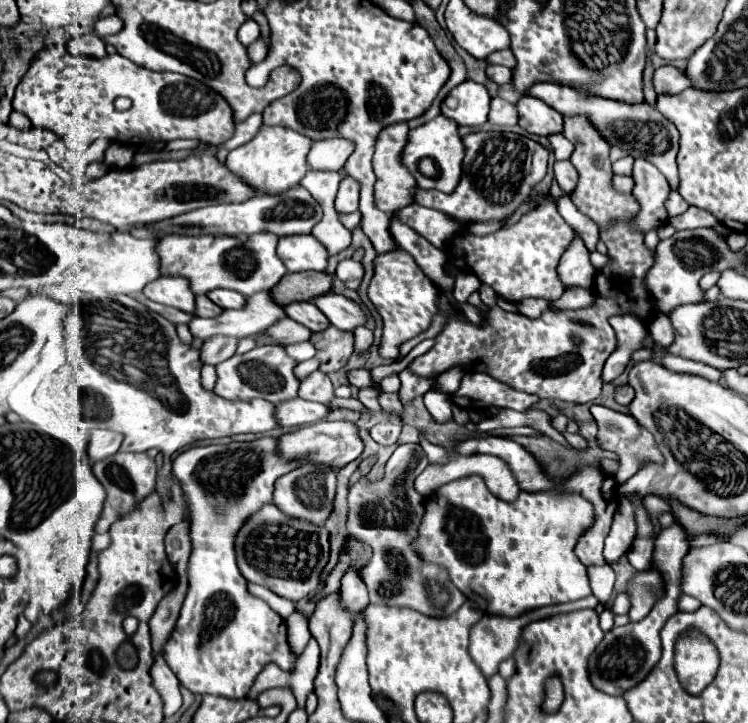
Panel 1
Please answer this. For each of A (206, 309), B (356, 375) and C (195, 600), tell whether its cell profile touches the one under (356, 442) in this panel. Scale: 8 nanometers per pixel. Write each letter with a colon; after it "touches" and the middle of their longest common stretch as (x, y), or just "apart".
A: apart
B: apart
C: touches (282, 455)

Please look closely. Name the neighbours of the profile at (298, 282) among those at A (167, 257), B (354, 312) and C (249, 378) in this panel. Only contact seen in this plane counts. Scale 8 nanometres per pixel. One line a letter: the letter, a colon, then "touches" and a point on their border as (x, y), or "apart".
A: touches (279, 282)
B: touches (320, 295)
C: apart

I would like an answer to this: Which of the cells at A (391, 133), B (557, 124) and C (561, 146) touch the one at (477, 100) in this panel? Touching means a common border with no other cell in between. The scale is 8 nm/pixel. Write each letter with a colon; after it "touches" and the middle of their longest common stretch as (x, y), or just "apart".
A: apart
B: apart
C: apart

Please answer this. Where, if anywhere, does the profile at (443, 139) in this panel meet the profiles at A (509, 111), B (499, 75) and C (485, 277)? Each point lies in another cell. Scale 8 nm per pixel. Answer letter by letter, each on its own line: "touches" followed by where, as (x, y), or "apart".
A: apart
B: apart
C: apart

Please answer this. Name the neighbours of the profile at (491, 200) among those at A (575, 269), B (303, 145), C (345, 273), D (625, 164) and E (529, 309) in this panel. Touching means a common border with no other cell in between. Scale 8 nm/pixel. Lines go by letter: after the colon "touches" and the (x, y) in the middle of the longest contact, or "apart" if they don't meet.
A: apart
B: apart
C: apart
D: apart
E: apart

